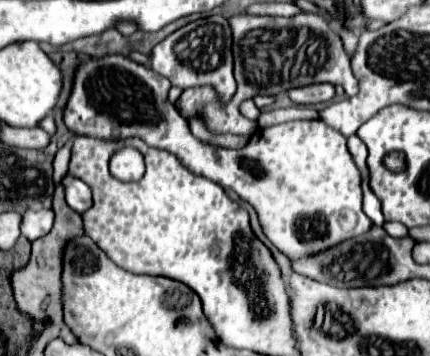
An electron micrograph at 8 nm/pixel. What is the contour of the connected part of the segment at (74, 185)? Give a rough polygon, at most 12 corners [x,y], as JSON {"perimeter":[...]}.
{"perimeter":[[64,176],[66,204],[76,212],[92,206],[90,188]]}

